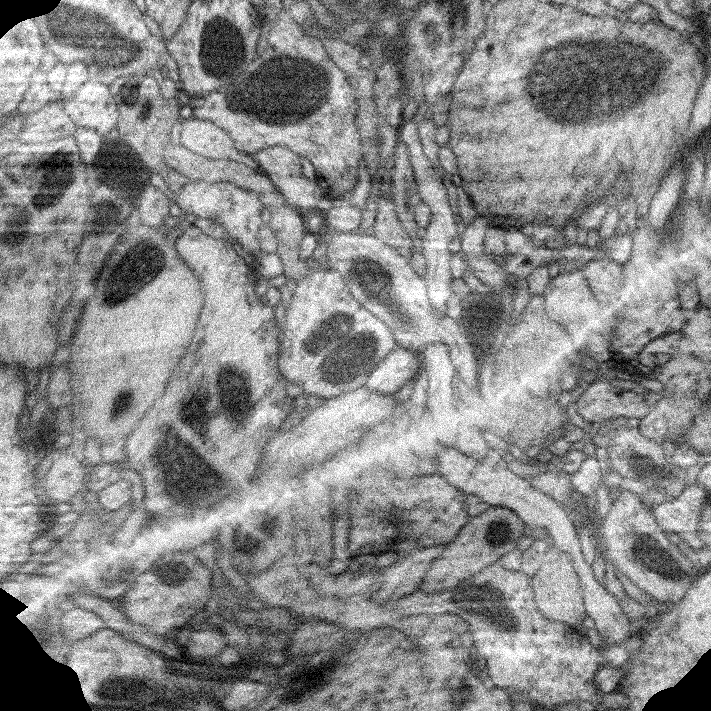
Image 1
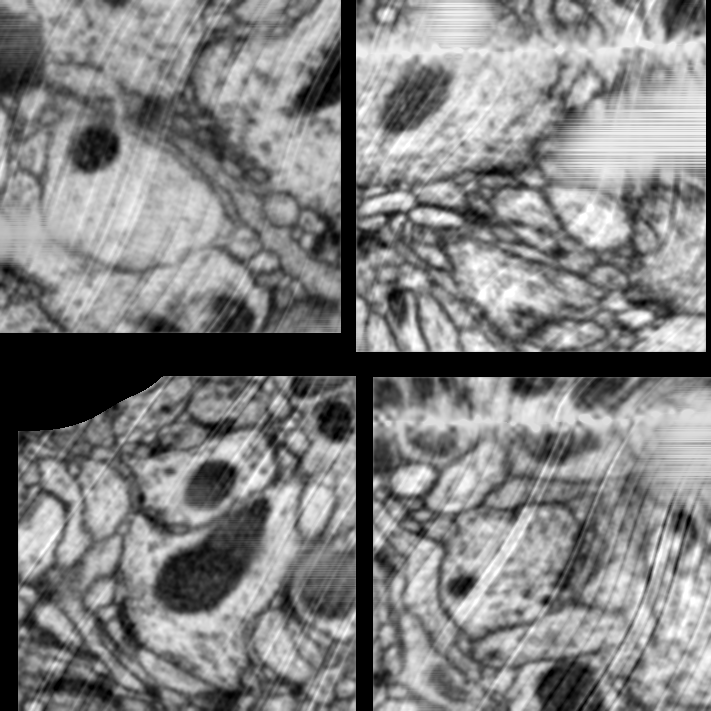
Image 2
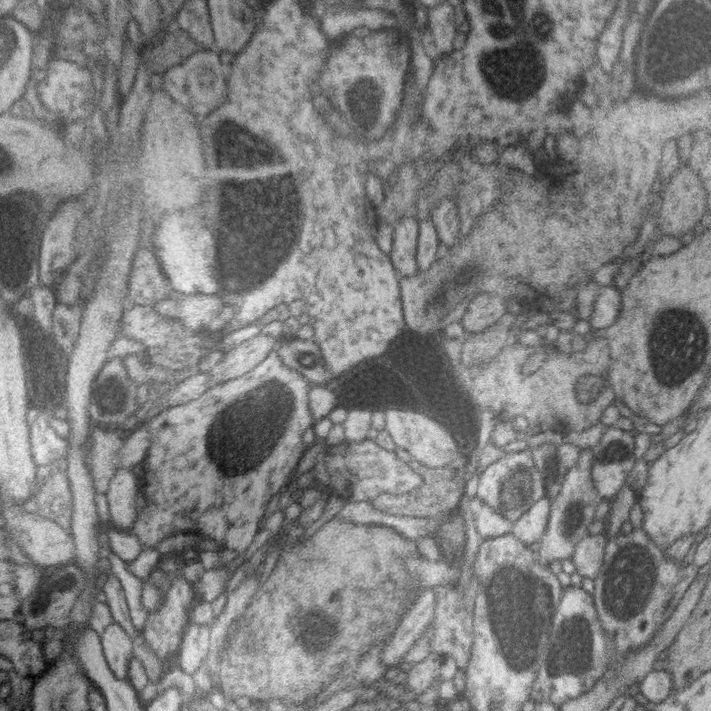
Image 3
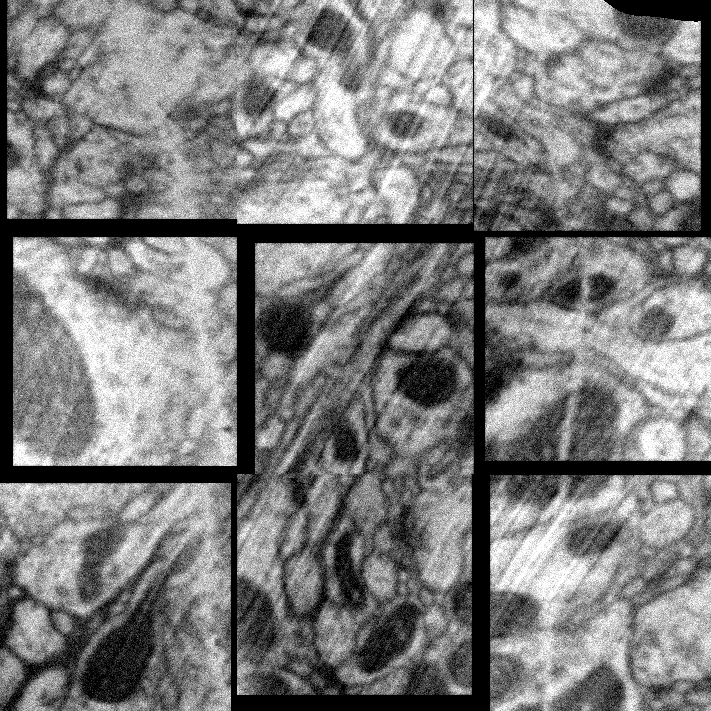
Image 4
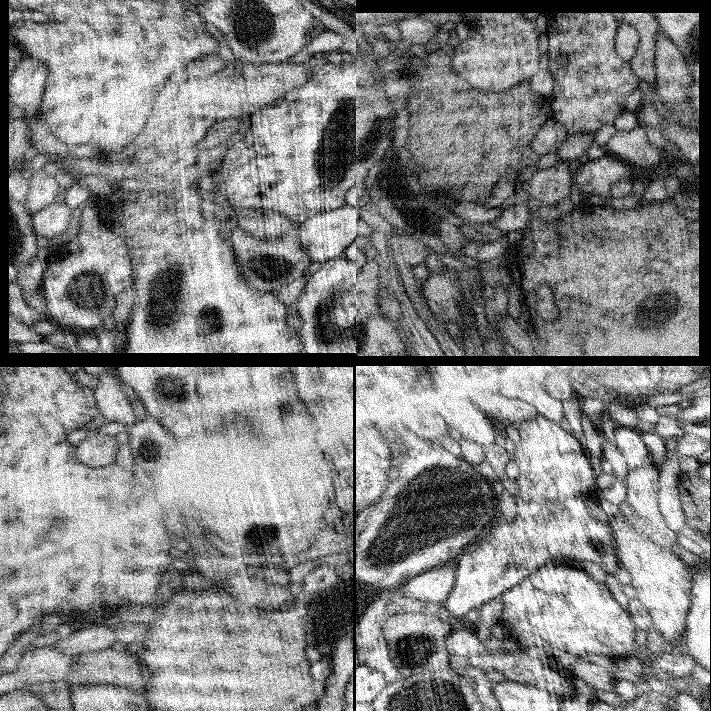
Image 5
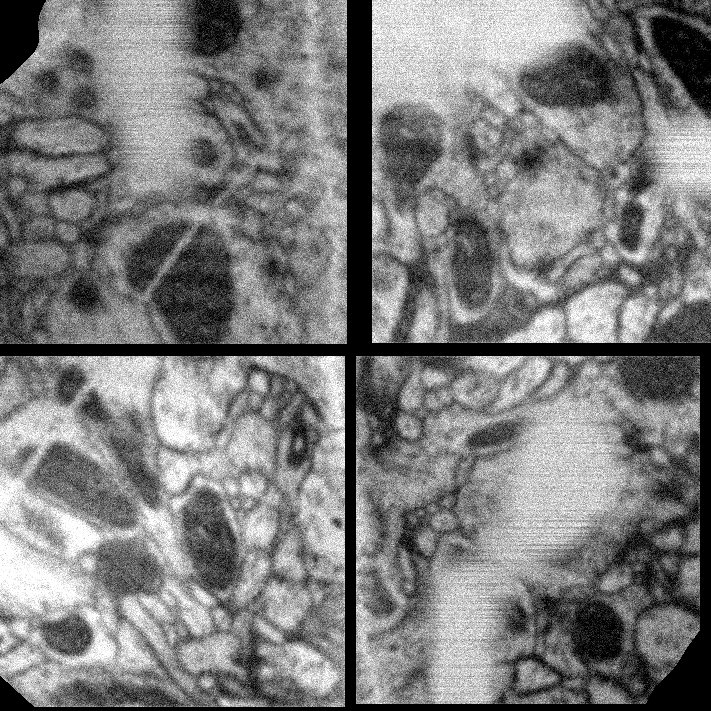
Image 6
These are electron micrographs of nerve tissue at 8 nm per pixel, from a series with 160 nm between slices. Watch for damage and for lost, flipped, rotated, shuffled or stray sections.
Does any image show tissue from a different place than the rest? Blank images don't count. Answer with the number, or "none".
none

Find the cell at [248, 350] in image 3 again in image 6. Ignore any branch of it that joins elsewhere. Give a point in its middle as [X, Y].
[260, 530]

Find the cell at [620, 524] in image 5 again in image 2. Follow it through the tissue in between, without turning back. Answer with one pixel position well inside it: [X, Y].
[105, 497]

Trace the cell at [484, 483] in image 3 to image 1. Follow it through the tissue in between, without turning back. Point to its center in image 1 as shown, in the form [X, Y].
[605, 275]

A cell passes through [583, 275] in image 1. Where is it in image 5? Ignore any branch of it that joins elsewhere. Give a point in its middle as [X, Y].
[553, 185]

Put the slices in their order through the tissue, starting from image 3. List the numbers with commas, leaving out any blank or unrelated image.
3, 6, 4, 1, 2, 5

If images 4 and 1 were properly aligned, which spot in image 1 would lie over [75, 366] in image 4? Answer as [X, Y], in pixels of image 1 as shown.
[564, 112]

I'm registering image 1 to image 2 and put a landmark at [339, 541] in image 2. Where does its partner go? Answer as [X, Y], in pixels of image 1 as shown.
[196, 169]

